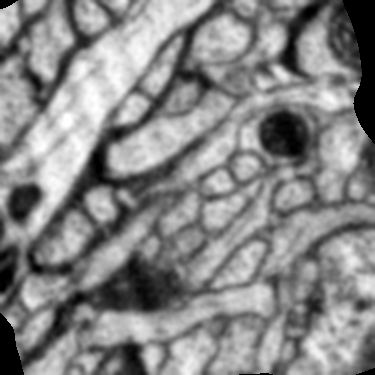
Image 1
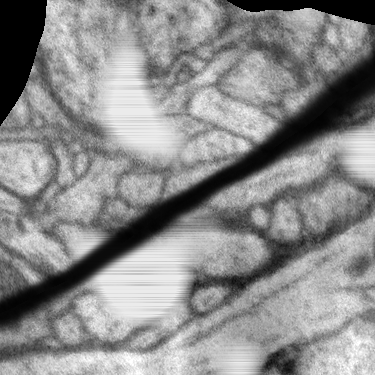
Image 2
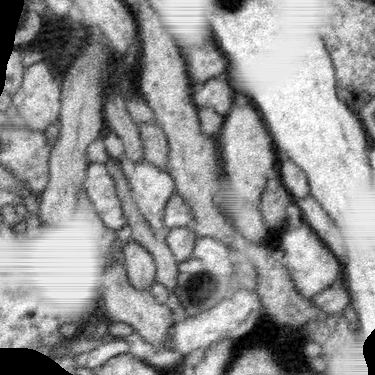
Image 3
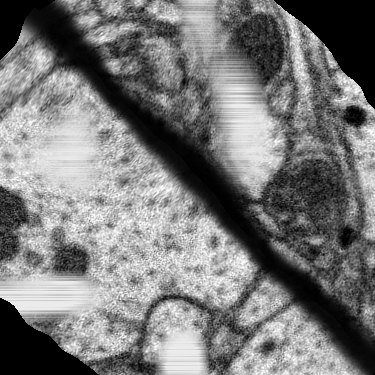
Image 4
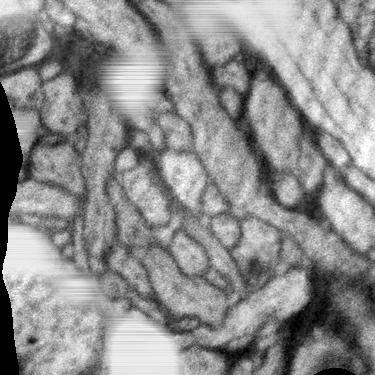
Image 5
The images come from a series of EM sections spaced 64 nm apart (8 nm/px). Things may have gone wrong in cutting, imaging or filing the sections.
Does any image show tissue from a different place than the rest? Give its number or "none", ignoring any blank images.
4

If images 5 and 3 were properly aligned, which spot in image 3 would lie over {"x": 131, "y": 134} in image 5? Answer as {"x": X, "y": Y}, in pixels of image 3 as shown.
{"x": 103, "y": 131}

